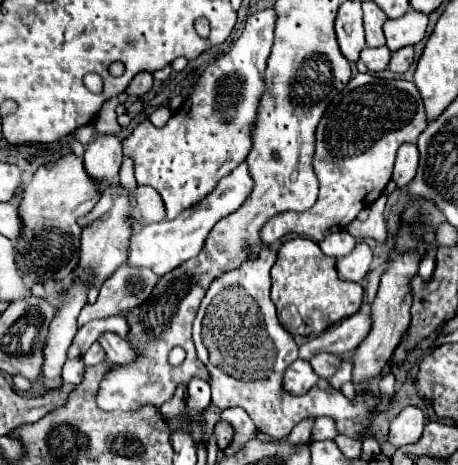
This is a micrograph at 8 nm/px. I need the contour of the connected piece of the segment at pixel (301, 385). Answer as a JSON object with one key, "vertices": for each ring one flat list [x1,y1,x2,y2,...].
{"vertices":[[296,360,294,364,290,364,282,376,282,388,294,396,308,392,316,382,318,382,318,376,314,374,312,366,304,360]]}

